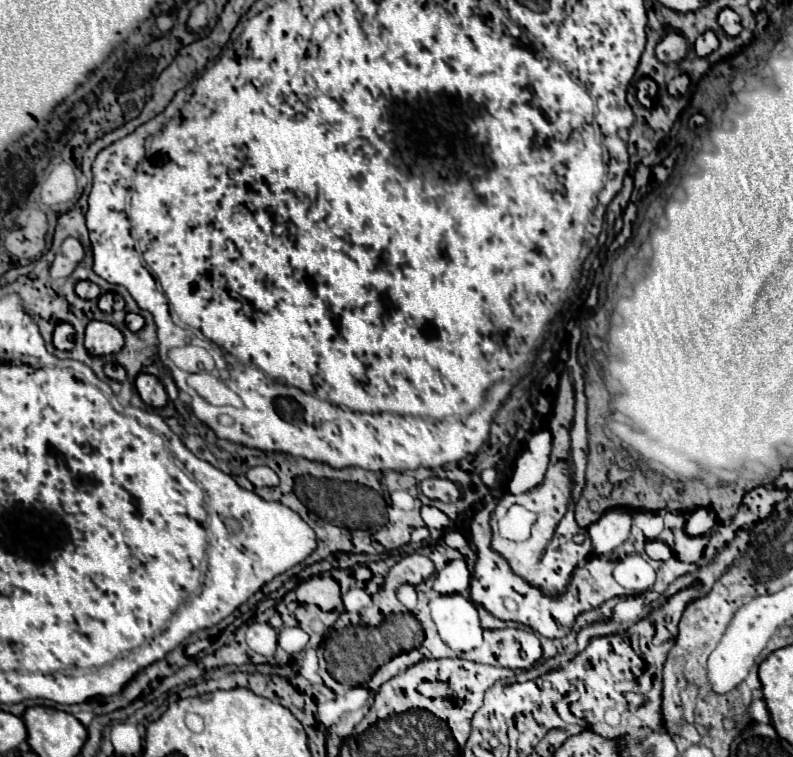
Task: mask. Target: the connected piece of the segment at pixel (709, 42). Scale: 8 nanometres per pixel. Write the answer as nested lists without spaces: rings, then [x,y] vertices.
[[[712,30],[704,32],[704,34],[696,40],[694,48],[696,48],[696,54],[698,54],[698,56],[708,56],[710,52],[714,52],[714,50],[718,48],[718,38],[716,38],[716,34],[714,34]]]

